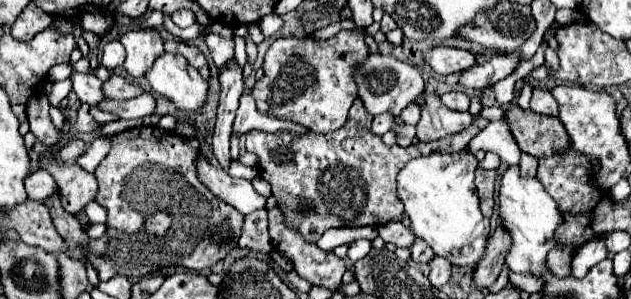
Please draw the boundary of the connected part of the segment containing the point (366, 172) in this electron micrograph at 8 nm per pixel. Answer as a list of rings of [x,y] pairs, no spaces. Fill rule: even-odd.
[[[356,98],[346,124],[336,132],[294,134],[288,130],[250,130],[246,134],[246,150],[258,156],[260,176],[272,184],[272,194],[276,196],[278,206],[282,206],[286,220],[300,230],[306,242],[316,244],[330,228],[382,226],[390,220],[400,222],[404,208],[396,198],[398,172],[416,156],[432,152],[462,152],[468,142],[488,126],[486,118],[474,118],[460,134],[400,148],[386,146],[380,136],[374,136],[370,132],[370,122],[372,116]],[[300,206],[308,206],[308,210],[300,210]]]

